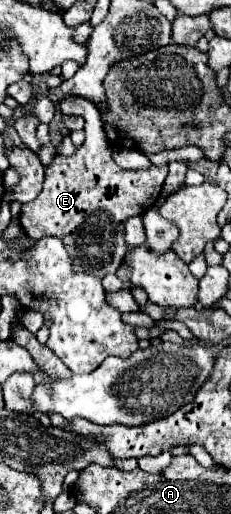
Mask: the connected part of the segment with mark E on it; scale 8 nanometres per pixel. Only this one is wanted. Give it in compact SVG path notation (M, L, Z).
M75 96L63 98L59 108L63 114L79 114L85 118L87 140L75 150L73 156L57 154L51 164L45 166L43 190L33 202L21 206L19 222L25 234L33 240L45 236L59 238L71 256L75 272L105 278L107 274L117 272L127 254L127 244L123 238L125 222L131 216L143 214L143 210L157 202L167 178L167 166L151 164L143 170L125 170L117 166L111 158L111 148L103 132L99 110L85 98Z

